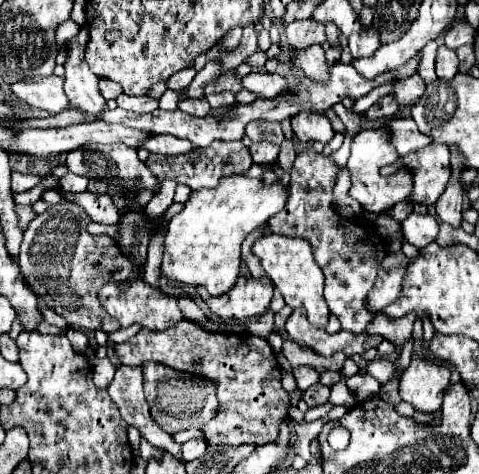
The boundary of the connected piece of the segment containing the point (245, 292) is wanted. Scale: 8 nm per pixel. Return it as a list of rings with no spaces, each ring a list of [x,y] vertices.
[[[241,276],[237,284],[221,296],[209,296],[203,286],[197,286],[199,296],[205,300],[207,308],[219,320],[247,320],[259,314],[265,314],[271,298],[273,298],[273,284],[267,276],[263,278],[245,278]]]

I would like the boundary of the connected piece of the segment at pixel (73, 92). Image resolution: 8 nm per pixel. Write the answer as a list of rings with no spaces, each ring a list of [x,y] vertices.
[[[87,26],[79,30],[75,38],[67,42],[67,62],[65,62],[65,94],[73,108],[85,112],[99,112],[105,108],[105,98],[99,94],[99,78],[89,70],[83,52],[89,40]]]

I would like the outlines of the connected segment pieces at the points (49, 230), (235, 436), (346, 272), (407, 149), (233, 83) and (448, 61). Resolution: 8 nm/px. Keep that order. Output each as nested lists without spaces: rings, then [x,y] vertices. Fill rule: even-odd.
[[[77,204],[49,206],[49,210],[35,216],[23,232],[19,266],[27,282],[47,300],[47,306],[55,308],[69,326],[83,332],[115,332],[121,326],[101,306],[97,292],[109,280],[127,280],[133,274],[133,264],[123,258],[107,234],[89,234],[87,226],[91,222],[89,214]]]
[[[181,320],[171,330],[139,330],[127,342],[115,344],[115,354],[119,354],[119,360],[127,366],[141,366],[143,362],[153,360],[173,370],[215,382],[219,410],[215,418],[201,428],[209,446],[275,442],[279,424],[291,408],[289,394],[281,386],[281,370],[275,352],[265,338],[251,334],[207,332],[195,322]]]
[[[313,148],[299,152],[291,170],[289,202],[279,214],[269,218],[267,226],[275,234],[283,232],[285,236],[305,238],[311,242],[315,260],[325,274],[325,300],[331,314],[339,318],[343,330],[363,334],[375,318],[375,312],[367,308],[367,294],[375,286],[379,264],[387,252],[383,248],[383,240],[375,232],[339,216],[333,210],[337,174],[339,168],[331,156],[323,156]]]
[[[401,118],[401,120],[389,120],[387,122],[389,130],[393,132],[391,136],[391,142],[395,146],[395,150],[399,152],[399,156],[407,156],[411,152],[417,152],[417,150],[423,150],[427,146],[433,144],[431,136],[419,132],[417,124],[411,120],[411,118]]]
[[[223,72],[221,78],[217,78],[215,82],[205,86],[205,96],[215,94],[215,92],[223,92],[223,90],[231,90],[231,92],[239,92],[241,86],[241,78],[237,76],[237,72]]]
[[[439,46],[439,50],[437,50],[437,76],[443,80],[451,80],[457,72],[459,72],[457,52],[447,46]]]

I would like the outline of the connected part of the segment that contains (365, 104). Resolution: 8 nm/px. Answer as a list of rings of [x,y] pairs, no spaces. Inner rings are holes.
[[[395,81],[374,88],[366,96],[355,101],[352,111],[357,114],[365,112],[369,109],[380,97],[388,95],[392,92]]]

